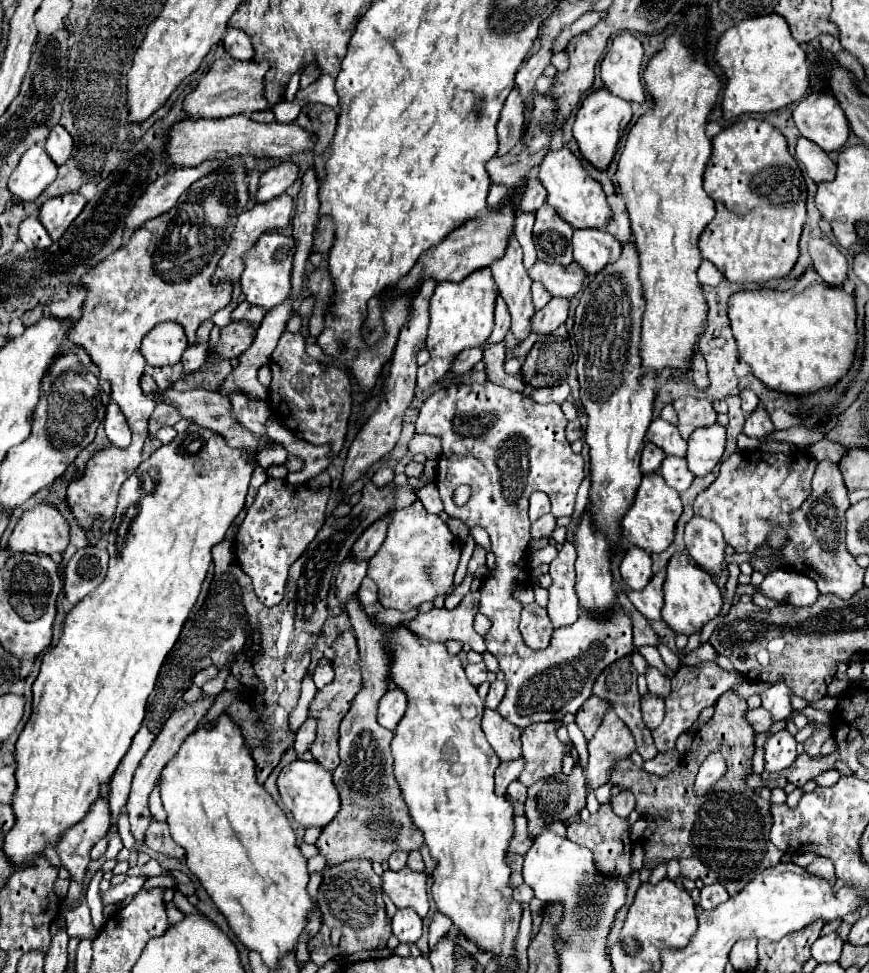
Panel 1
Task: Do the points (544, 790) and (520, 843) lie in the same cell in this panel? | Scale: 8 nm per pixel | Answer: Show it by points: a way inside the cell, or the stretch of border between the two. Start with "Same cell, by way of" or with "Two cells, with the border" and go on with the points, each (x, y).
Two cells, with the border (524, 816), (527, 818), (528, 821), (529, 837), (533, 841)

